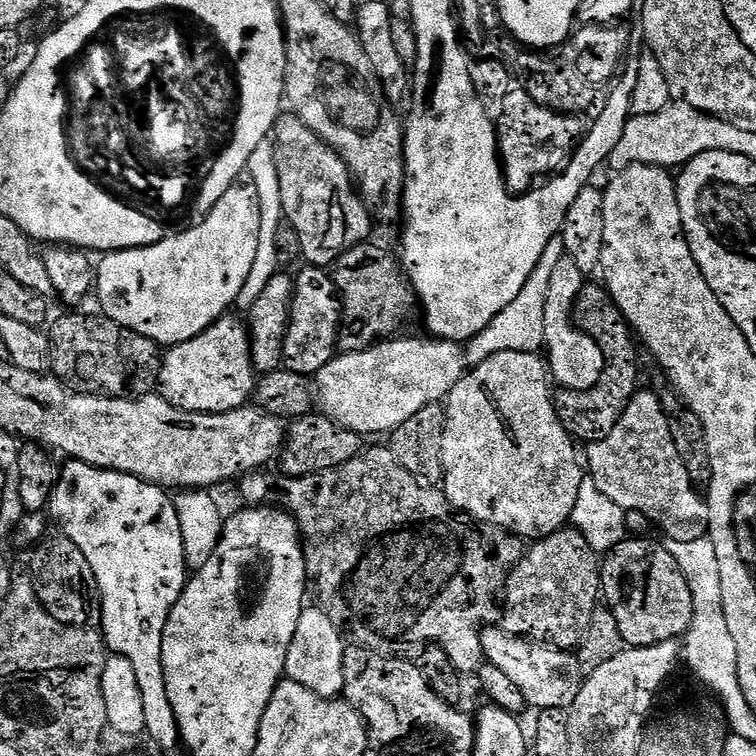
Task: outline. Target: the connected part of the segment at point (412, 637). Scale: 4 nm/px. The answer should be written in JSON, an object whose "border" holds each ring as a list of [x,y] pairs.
{"border":[[[384,446],[384,448],[365,447],[354,458],[350,458],[350,462],[309,476],[277,475],[275,471],[273,471],[274,473],[268,471],[270,470],[249,472],[239,481],[243,503],[248,506],[279,505],[296,519],[304,546],[304,562],[308,571],[308,580],[311,587],[312,584],[316,587],[315,603],[324,611],[326,618],[330,618],[330,622],[334,622],[334,626],[338,626],[341,633],[353,645],[368,648],[382,656],[396,658],[407,653],[404,652],[407,648],[416,650],[421,646],[436,644],[442,650],[446,650],[446,654],[450,654],[450,662],[459,673],[476,674],[478,672],[481,664],[485,663],[480,630],[491,625],[495,621],[492,620],[495,616],[497,619],[501,615],[504,584],[507,582],[509,574],[512,573],[513,566],[524,557],[526,551],[525,541],[521,537],[517,536],[515,532],[509,532],[507,528],[499,528],[497,524],[482,524],[462,514],[460,509],[449,502],[448,496],[443,490],[417,480],[414,474],[410,474],[410,470],[401,466],[394,458],[391,447],[388,446]]]}

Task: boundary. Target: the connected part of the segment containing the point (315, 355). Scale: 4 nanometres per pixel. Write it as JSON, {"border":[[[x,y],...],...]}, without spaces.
{"border":[[[304,266],[300,273],[295,273],[292,281],[292,304],[288,307],[288,328],[282,346],[283,368],[299,376],[315,377],[316,372],[337,355],[336,336],[339,332],[340,296],[332,281],[331,271],[320,266]]]}

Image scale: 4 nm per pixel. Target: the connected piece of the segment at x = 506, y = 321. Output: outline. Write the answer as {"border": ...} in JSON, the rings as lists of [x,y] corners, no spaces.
{"border":[[[560,234],[550,238],[538,258],[531,274],[527,276],[520,294],[506,306],[502,313],[496,314],[489,326],[479,332],[474,339],[467,341],[464,358],[469,367],[480,365],[488,357],[498,353],[539,353],[543,349],[545,340],[545,293],[550,282],[551,272],[555,263],[560,262],[565,252],[565,240]]]}

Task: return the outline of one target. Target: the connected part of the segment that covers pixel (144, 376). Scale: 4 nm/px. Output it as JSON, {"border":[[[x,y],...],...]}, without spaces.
{"border":[[[103,314],[96,316],[60,316],[46,328],[48,358],[51,375],[68,385],[74,392],[88,392],[92,396],[127,396],[148,394],[157,387],[162,363],[161,345],[150,338],[114,322]]]}

